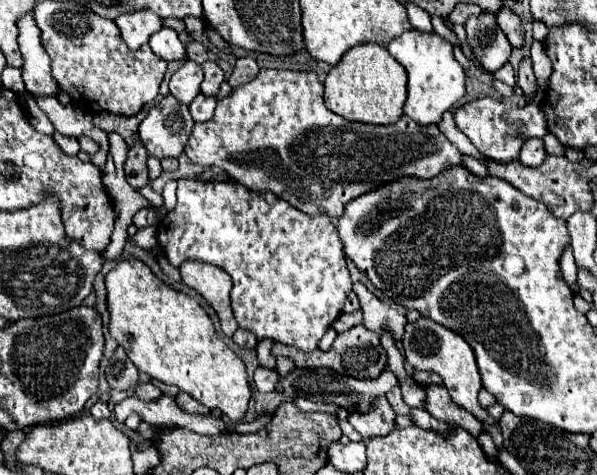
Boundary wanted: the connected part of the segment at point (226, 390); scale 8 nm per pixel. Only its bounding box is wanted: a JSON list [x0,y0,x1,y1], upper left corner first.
[105,257,251,421]

